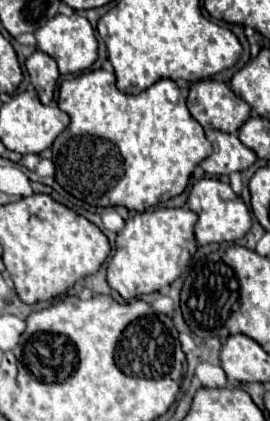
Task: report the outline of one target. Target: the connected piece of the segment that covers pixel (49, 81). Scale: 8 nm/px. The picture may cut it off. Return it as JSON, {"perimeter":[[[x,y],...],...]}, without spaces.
{"perimeter":[[[37,50],[35,54],[31,54],[25,62],[27,66],[27,72],[29,72],[29,78],[35,86],[35,90],[39,92],[39,98],[43,104],[51,104],[53,100],[53,92],[55,92],[55,84],[57,84],[57,78],[59,78],[59,70],[57,70],[57,62]]]}

